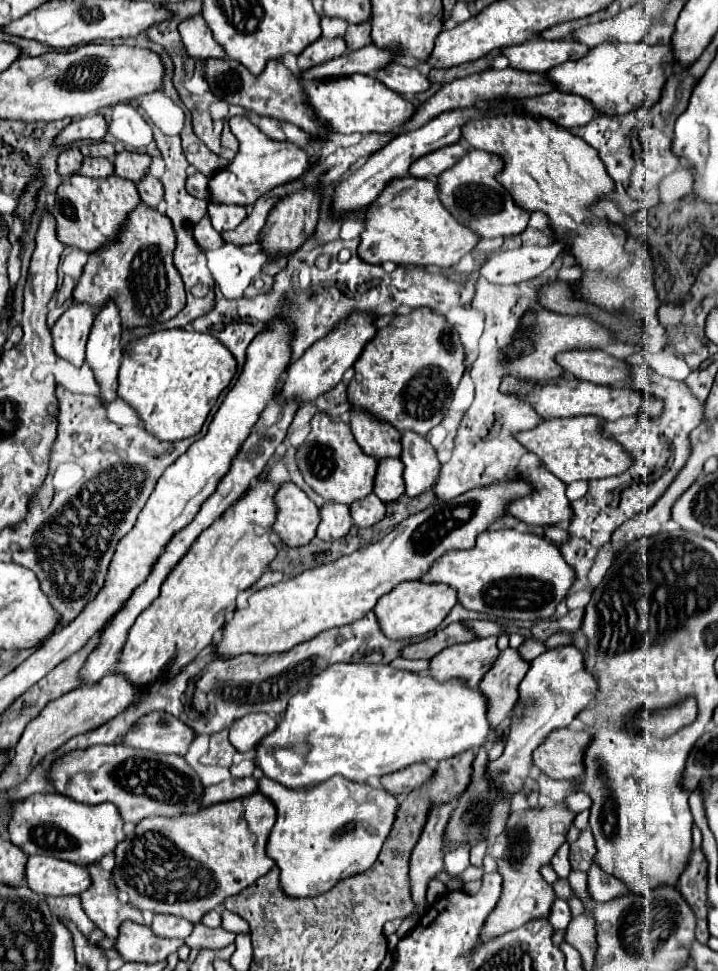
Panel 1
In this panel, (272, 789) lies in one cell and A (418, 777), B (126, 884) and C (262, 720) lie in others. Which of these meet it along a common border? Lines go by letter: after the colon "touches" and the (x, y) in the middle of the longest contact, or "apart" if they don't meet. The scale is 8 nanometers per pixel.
A: touches (389, 793)
B: touches (272, 827)
C: apart

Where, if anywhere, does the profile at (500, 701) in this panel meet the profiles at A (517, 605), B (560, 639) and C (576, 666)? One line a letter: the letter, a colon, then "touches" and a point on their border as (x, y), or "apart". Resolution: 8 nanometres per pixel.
A: apart
B: apart
C: touches (521, 680)

